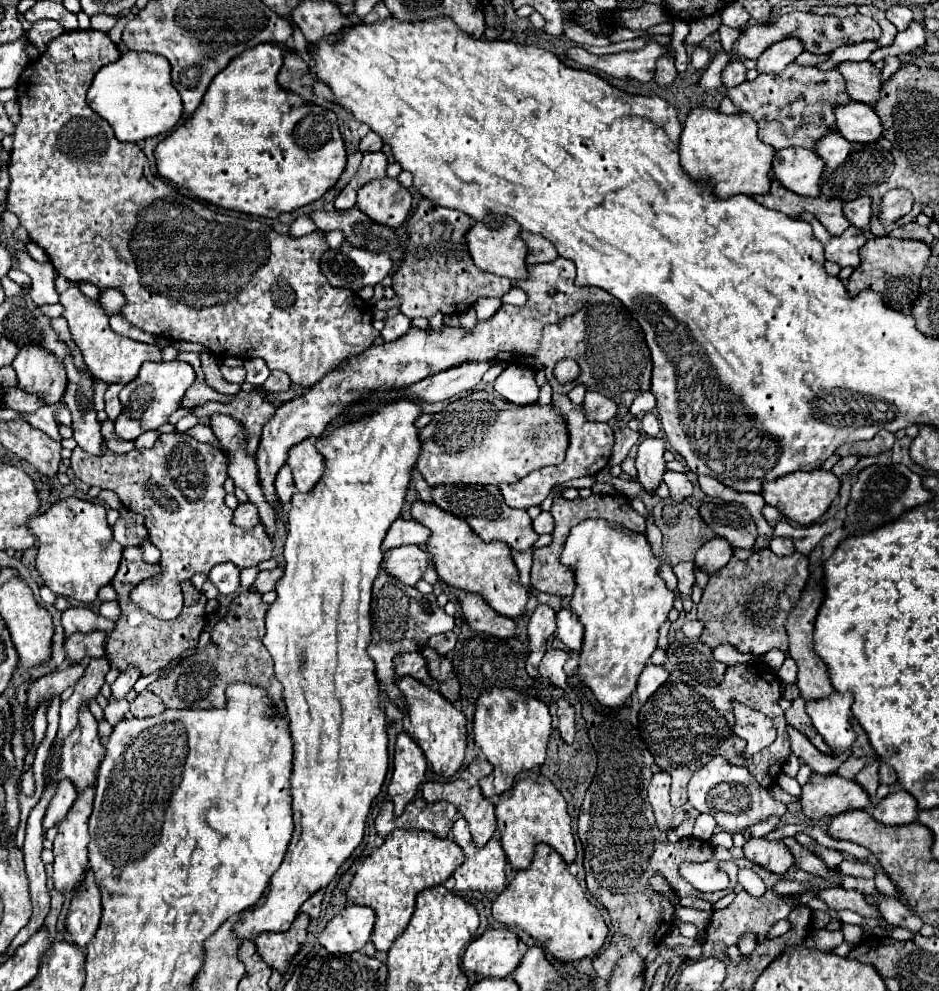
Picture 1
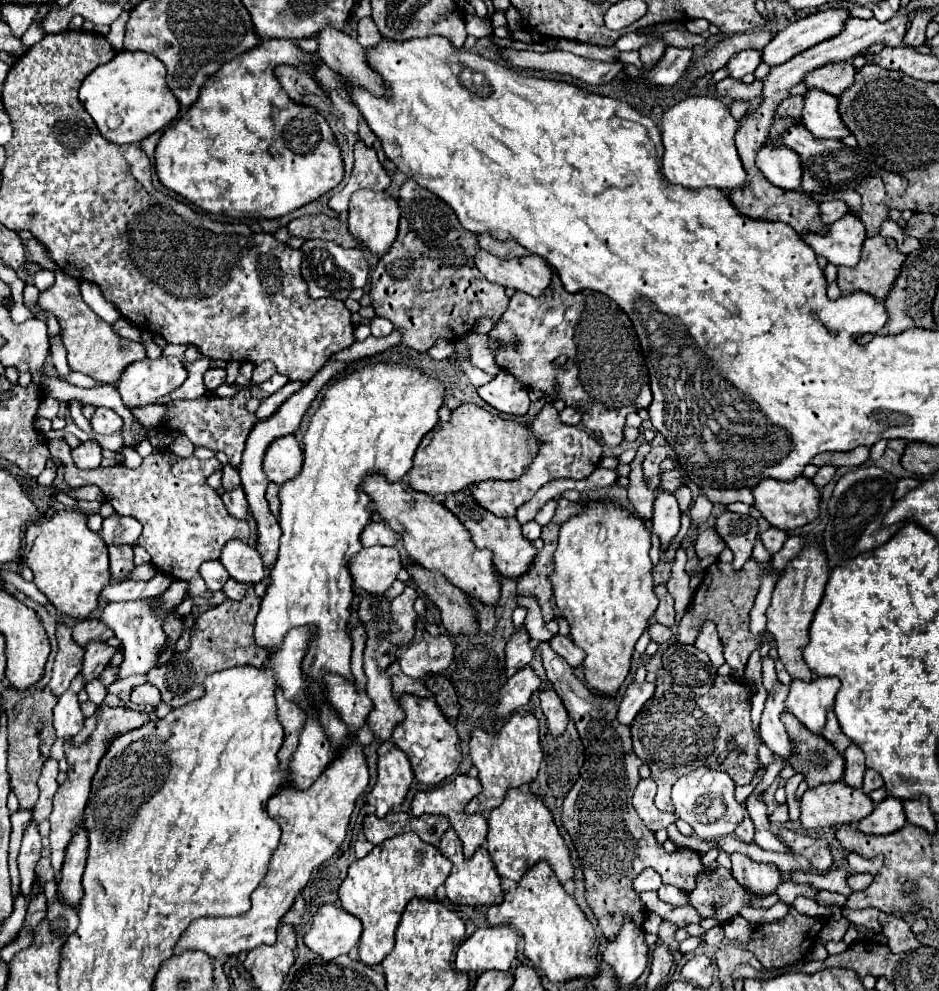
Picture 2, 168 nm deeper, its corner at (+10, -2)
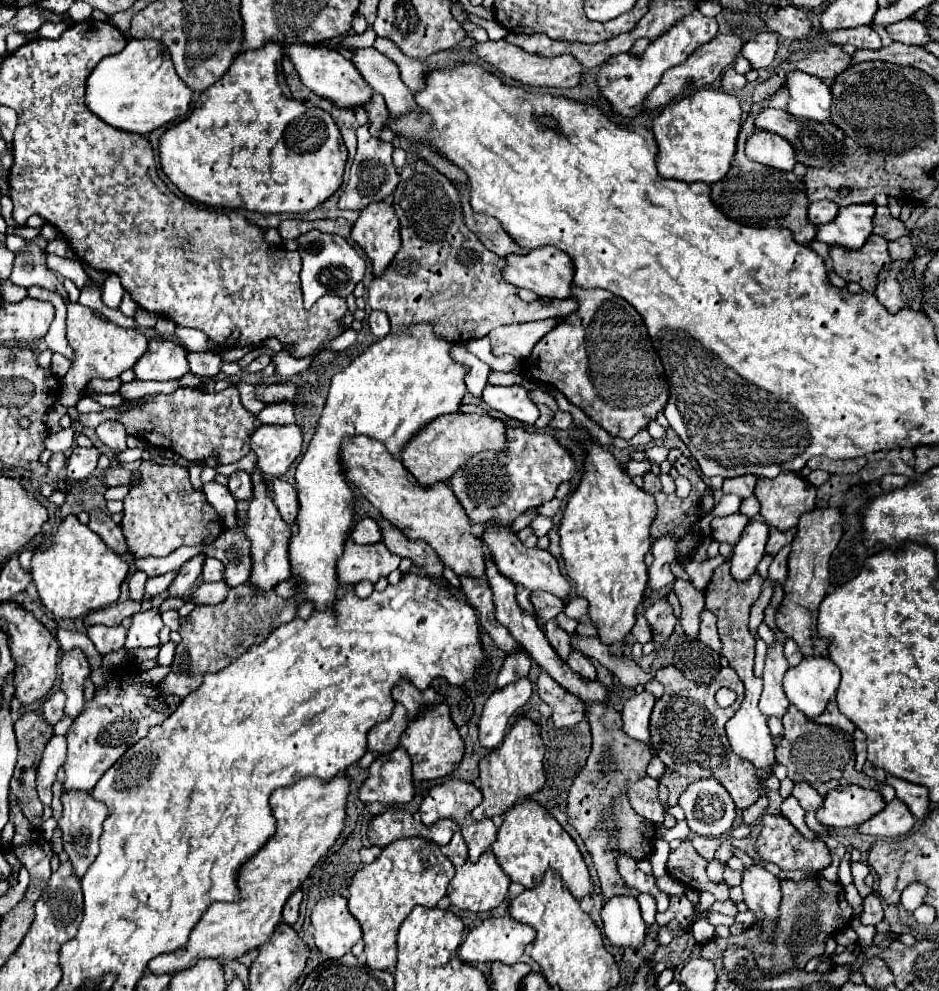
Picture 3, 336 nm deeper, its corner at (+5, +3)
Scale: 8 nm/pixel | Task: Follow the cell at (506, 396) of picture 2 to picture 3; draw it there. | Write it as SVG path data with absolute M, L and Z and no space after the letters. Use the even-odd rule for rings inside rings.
M486 385L482 399L496 411L518 419L522 423L534 425L538 419L538 407L532 403L528 391L522 385L510 385L510 387L500 387L500 385Z

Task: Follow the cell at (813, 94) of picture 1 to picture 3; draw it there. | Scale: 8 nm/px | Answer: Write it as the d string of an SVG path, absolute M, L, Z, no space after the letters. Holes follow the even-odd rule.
M730 67L730 69L726 69L726 73L724 73L724 77L722 77L722 87L724 87L726 91L738 91L738 89L742 89L742 79L746 79L746 77L740 75L740 73L736 73L736 71Z

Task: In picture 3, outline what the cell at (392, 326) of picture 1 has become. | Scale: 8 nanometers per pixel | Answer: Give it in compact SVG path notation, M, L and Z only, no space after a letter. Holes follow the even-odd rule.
M372 311L370 317L368 317L368 325L370 325L370 331L372 331L376 337L386 337L386 335L390 333L388 315L382 313L382 311Z

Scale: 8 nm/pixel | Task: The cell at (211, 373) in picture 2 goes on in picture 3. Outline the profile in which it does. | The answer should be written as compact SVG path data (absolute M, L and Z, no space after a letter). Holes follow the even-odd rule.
M188 353L190 371L200 377L216 377L222 371L222 359L216 353Z

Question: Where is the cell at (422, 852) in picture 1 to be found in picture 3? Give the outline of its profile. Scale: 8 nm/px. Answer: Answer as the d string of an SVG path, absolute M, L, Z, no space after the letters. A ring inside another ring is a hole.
M422 837L396 839L382 849L374 863L356 871L350 883L348 909L364 931L364 955L370 967L384 971L392 971L396 967L396 933L400 923L408 917L414 905L436 907L452 877L454 867L450 859L436 843Z

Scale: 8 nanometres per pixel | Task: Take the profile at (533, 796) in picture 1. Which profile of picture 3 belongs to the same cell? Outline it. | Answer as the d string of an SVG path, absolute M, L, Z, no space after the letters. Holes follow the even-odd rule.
M526 799L522 803L516 803L504 813L504 823L498 829L498 839L494 841L492 851L498 863L504 867L504 873L512 881L522 883L526 889L536 887L546 869L556 869L576 899L582 899L584 895L592 893L588 867L580 857L576 843L562 829L562 825L536 801Z

